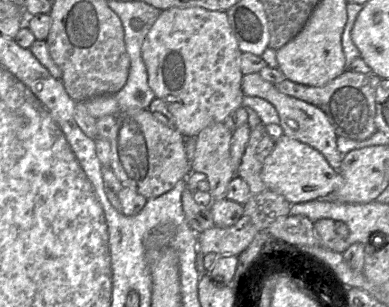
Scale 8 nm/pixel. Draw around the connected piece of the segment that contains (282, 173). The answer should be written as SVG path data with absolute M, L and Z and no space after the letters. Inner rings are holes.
M285 134L275 141L272 152L265 158L261 170L261 178L268 188L282 195L291 204L324 198L343 184L342 175L330 166L326 158L319 151Z

